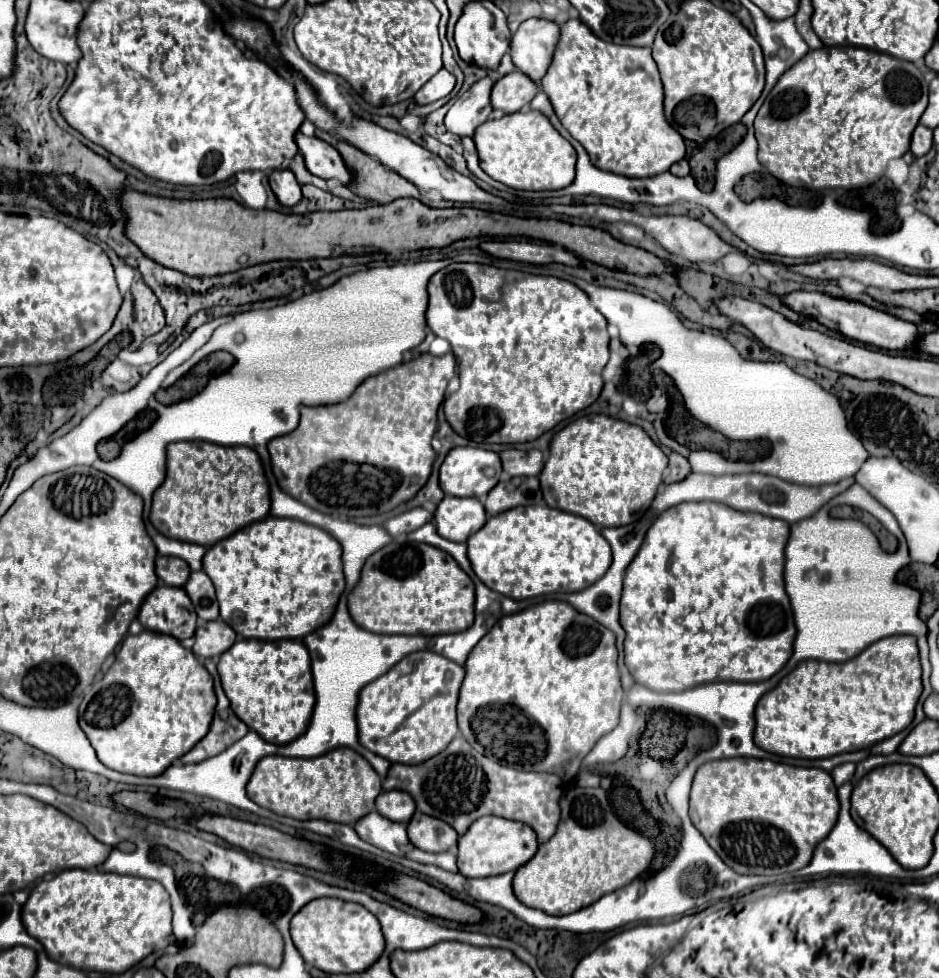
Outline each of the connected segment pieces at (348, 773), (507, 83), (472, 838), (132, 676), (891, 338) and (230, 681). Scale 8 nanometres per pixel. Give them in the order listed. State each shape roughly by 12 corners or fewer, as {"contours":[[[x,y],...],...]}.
{"contours":[[[347,747],[263,757],[257,805],[299,821],[355,823],[381,777]],[[525,73],[505,75],[493,85],[493,109],[521,111],[539,87]],[[481,817],[459,837],[459,873],[517,871],[539,849],[521,821]],[[125,637],[79,707],[105,767],[153,777],[207,735],[213,679]],[[819,291],[779,295],[847,339],[915,349],[913,323]],[[237,641],[217,663],[235,715],[265,741],[307,731],[301,641]]]}

